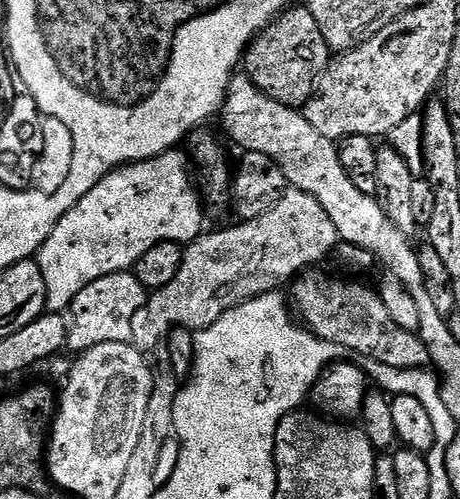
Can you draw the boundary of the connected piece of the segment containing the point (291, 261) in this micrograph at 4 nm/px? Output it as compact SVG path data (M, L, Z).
M288 188L287 194L281 198L265 215L257 215L257 219L240 220L239 225L231 225L228 229L219 229L216 233L204 231L198 239L184 248L181 271L173 275L173 283L165 283L165 287L154 290L148 296L141 311L133 320L133 333L130 344L147 360L156 382L172 380L171 365L167 361L165 346L167 337L175 329L203 330L219 319L231 308L253 300L257 296L282 290L283 284L294 282L304 271L310 270L318 261L336 252L340 244L339 232L333 225L333 219L325 213L325 207L313 197L300 189Z

